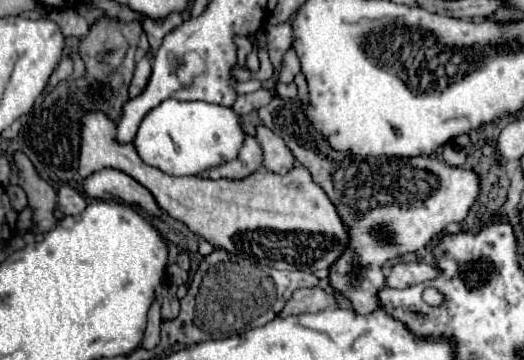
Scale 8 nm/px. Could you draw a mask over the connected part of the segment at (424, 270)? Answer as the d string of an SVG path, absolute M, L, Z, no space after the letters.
M402 259L390 269L390 273L386 277L386 285L394 287L394 289L406 289L406 287L418 285L422 281L434 279L436 275L438 275L438 271L428 263Z

